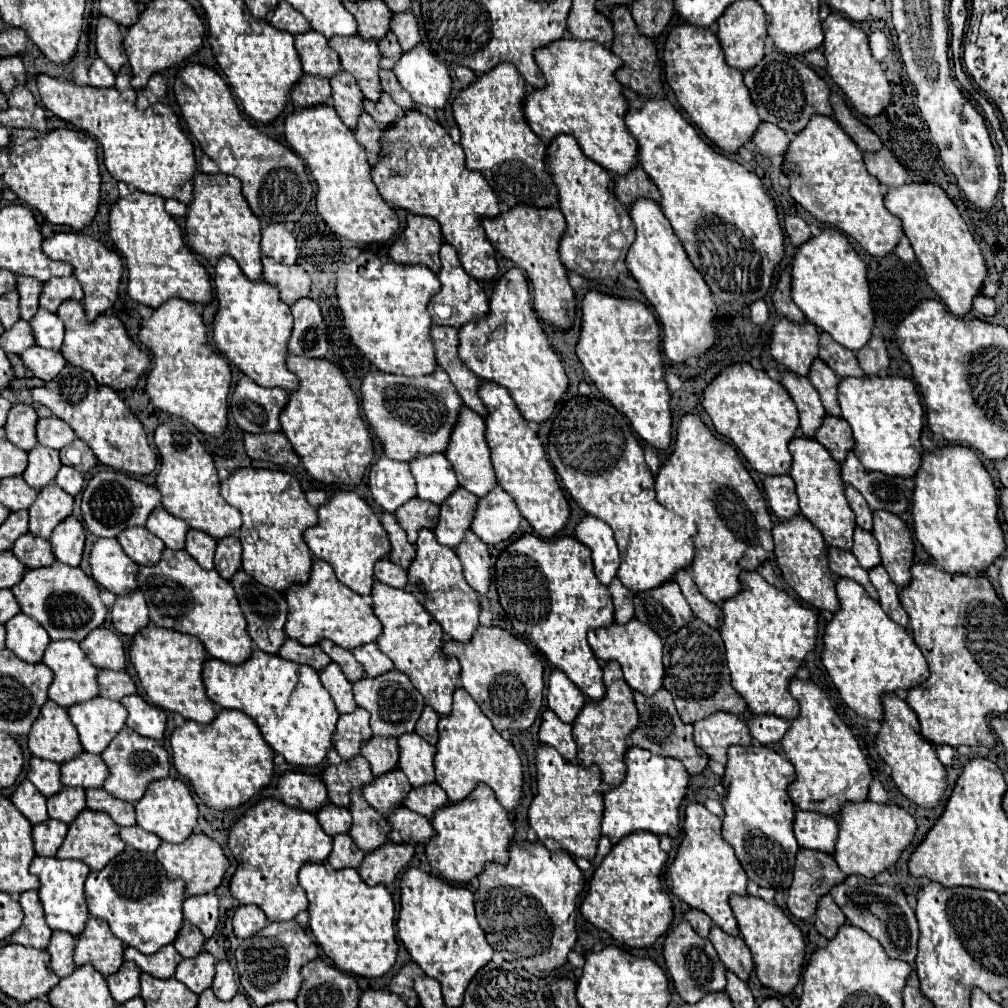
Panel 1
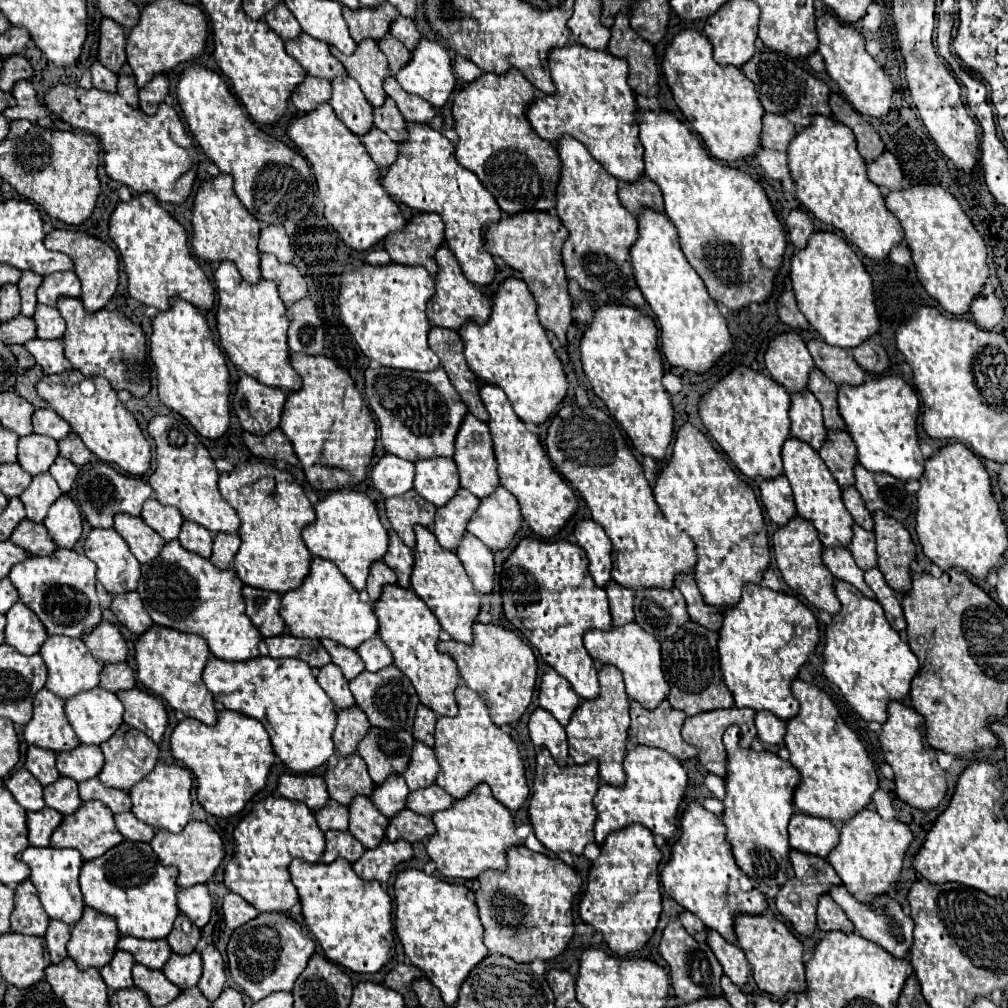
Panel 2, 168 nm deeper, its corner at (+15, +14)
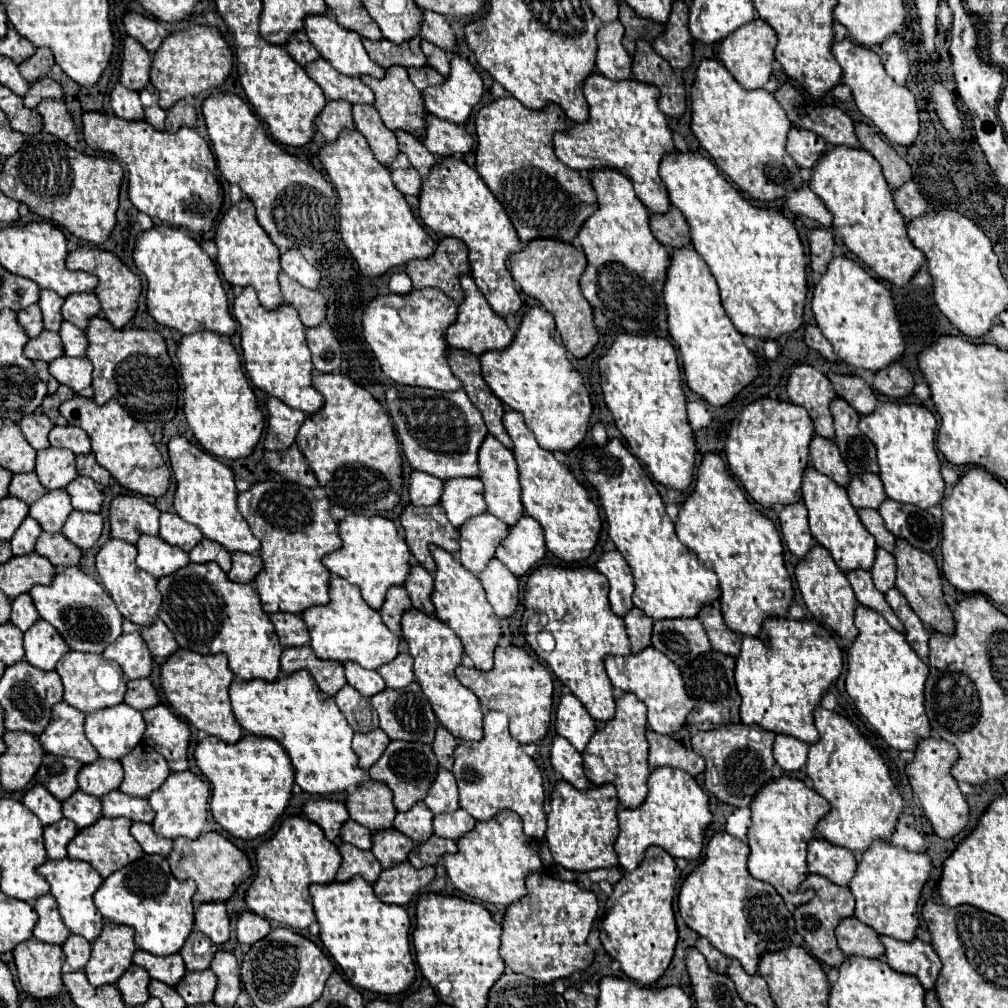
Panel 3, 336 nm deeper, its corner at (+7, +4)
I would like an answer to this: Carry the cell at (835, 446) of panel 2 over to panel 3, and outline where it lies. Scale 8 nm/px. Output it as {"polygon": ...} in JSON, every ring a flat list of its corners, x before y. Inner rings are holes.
{"polygon":[[872,472,850,474,850,484,846,490,854,508,878,508,880,500,886,498,880,478]]}

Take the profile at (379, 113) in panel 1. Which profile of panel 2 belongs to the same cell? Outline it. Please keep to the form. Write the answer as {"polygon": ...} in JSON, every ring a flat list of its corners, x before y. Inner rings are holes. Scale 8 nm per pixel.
{"polygon":[[392,98,386,100,386,104,382,108,374,108,374,126,382,132,386,132,394,142,406,142,406,122,400,114,400,110,396,108,396,104,392,102]]}

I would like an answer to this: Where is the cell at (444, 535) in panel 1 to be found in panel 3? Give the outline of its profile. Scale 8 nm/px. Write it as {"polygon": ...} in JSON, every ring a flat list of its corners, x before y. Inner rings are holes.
{"polygon":[[488,512,468,518,458,528,458,560,462,562,462,566,472,574,478,574,484,564,494,558,494,548,506,536,506,528,508,526,502,520]]}

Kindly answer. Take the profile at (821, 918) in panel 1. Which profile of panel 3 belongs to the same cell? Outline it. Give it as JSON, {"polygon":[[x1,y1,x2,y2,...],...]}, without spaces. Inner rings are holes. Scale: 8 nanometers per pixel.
{"polygon":[[856,916,842,918,836,928,836,940,844,954,856,954,864,958,880,958,884,946,878,940,878,934,862,924]]}

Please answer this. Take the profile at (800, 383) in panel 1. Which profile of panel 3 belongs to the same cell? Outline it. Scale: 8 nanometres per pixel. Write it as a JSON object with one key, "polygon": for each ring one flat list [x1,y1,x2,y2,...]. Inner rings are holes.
{"polygon":[[814,434,812,442,810,442,810,464,818,472,830,476,840,486,848,484,848,468,842,460,840,450,834,444,834,440,824,440,824,436]]}

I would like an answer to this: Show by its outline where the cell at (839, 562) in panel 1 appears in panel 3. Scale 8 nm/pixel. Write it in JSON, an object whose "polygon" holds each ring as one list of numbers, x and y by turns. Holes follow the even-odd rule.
{"polygon":[[850,570,846,572,846,578,858,598,860,604,876,610,878,614,882,614,886,618,886,622,896,628,898,632,904,632,904,626,900,624,900,620,896,618,896,614,892,612,892,608,888,608,888,602,884,600,884,594,882,592,876,592,876,586,872,584,872,578,870,578,870,572,866,570]]}

